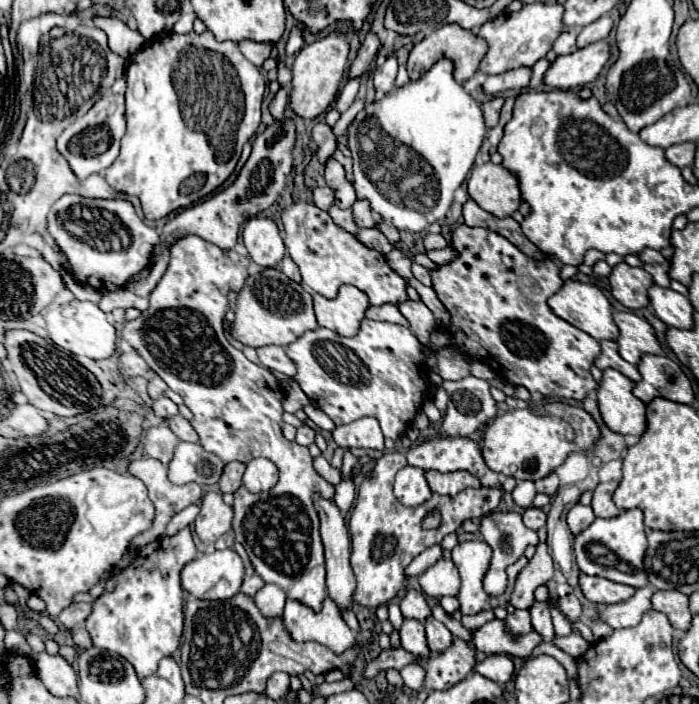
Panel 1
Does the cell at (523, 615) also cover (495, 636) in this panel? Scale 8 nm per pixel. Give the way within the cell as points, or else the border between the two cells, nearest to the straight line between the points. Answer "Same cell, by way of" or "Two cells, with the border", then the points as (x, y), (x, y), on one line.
Two cells, with the border (504, 621), (505, 631), (508, 632), (509, 635), (514, 636), (514, 638), (519, 638), (523, 635), (528, 635), (532, 631)

